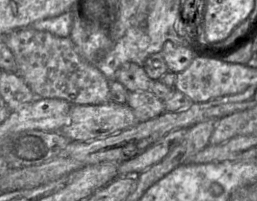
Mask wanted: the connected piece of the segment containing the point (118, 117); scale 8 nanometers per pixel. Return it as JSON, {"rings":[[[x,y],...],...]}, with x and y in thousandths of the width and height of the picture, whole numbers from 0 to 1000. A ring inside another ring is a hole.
{"rings":[[[494,517],[280,522],[268,607],[230,662],[272,701],[362,701],[498,642],[537,607]]]}

